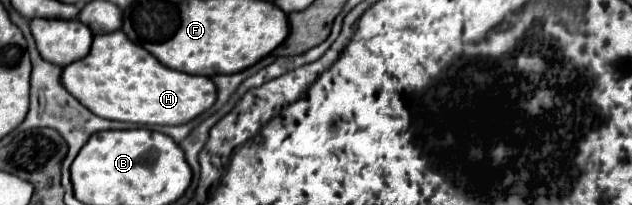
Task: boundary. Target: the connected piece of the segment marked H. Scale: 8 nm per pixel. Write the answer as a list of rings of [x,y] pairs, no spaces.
[[[121,31],[95,35],[87,57],[63,67],[61,85],[91,113],[137,125],[183,125],[215,103],[217,89],[209,77],[189,75],[161,65],[149,51],[131,43]]]

